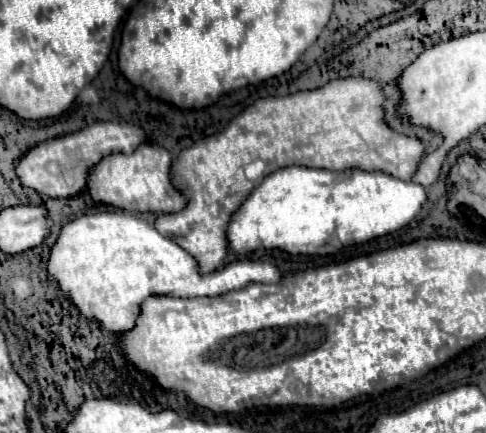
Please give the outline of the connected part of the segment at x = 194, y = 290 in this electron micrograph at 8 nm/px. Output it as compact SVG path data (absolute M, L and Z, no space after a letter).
M121 209L81 215L75 221L69 221L67 225L63 225L59 239L49 251L47 273L59 285L61 295L67 301L71 301L81 315L97 321L103 329L113 331L113 333L127 331L135 325L139 305L149 295L173 295L173 297L183 297L183 299L193 299L199 295L217 297L217 295L241 289L251 281L277 283L283 277L283 273L277 267L263 261L235 261L235 263L229 263L221 271L201 275L197 271L197 261L187 251L183 251L175 241L159 235L149 221Z

